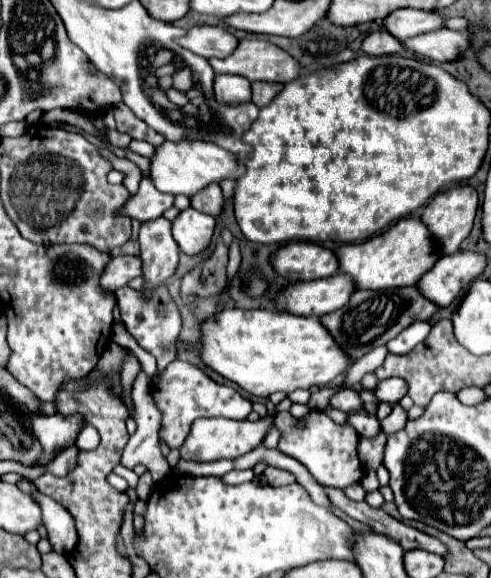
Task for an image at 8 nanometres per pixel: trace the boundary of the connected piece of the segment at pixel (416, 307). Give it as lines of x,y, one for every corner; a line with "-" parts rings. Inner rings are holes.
404,286
396,290
356,290
346,306
332,314
324,314
320,320
352,358
360,358
376,346
384,346
388,340
396,338
412,322
428,322
438,310
440,308
434,306
434,302
428,302
428,298
420,294
418,286

